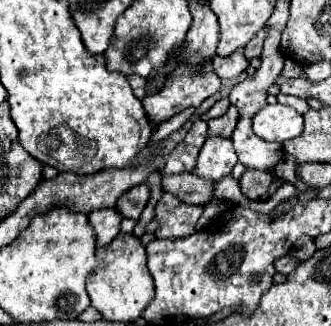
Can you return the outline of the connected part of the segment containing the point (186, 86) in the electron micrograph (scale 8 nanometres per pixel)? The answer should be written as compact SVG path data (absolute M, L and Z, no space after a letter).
M204 64L202 68L178 66L164 90L142 100L144 112L148 120L158 126L186 108L200 106L208 96L216 94L218 88L220 78L210 64Z

